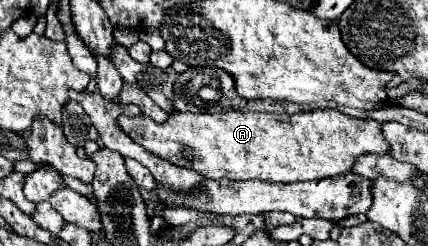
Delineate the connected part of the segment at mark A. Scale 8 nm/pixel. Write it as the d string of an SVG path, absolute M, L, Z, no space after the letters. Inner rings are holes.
M316 109L294 115L276 115L276 113L256 113L256 111L222 111L214 115L204 113L176 113L166 119L166 123L154 123L146 115L118 119L122 131L130 135L138 145L150 153L166 159L178 167L194 169L206 179L260 179L268 183L296 183L296 181L314 181L330 179L336 175L346 175L352 171L354 163L362 155L386 155L390 153L388 141L382 137L382 125L374 119L356 119L338 109Z

